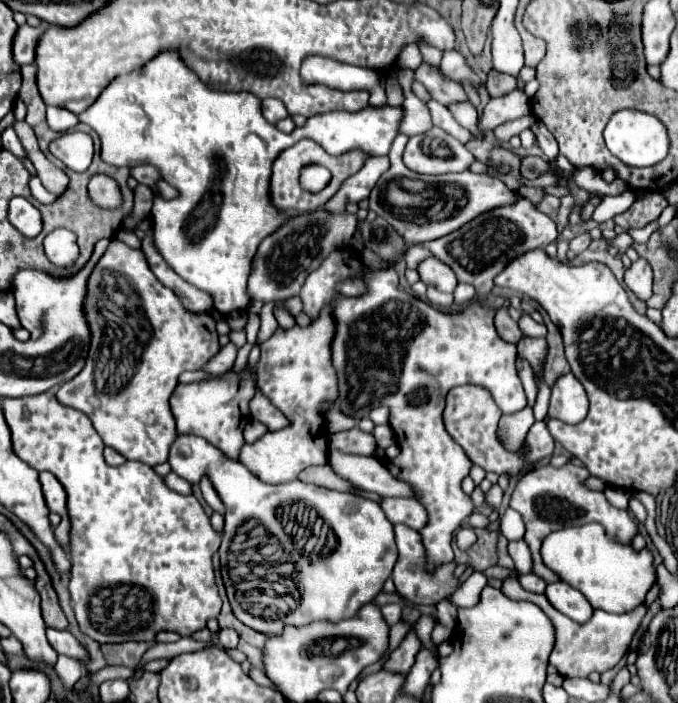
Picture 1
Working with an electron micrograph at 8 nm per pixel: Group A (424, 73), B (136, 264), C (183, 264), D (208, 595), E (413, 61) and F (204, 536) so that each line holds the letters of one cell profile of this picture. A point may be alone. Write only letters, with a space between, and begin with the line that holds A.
A
B
C
D F
E

